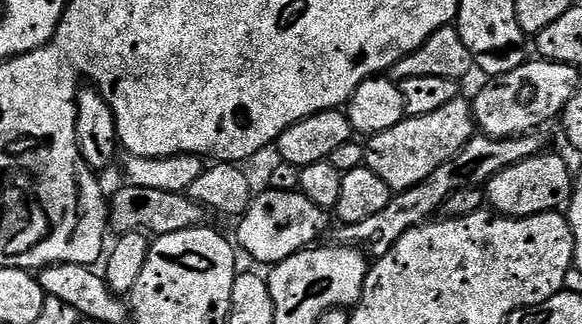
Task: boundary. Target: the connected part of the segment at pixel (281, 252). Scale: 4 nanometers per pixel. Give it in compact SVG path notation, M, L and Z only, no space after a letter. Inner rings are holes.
M270 187L264 189L264 193L254 194L251 206L238 218L238 248L243 248L257 264L274 267L294 253L314 246L320 240L318 237L327 229L329 213L328 210L317 207L317 203L310 201L304 193L277 191Z

